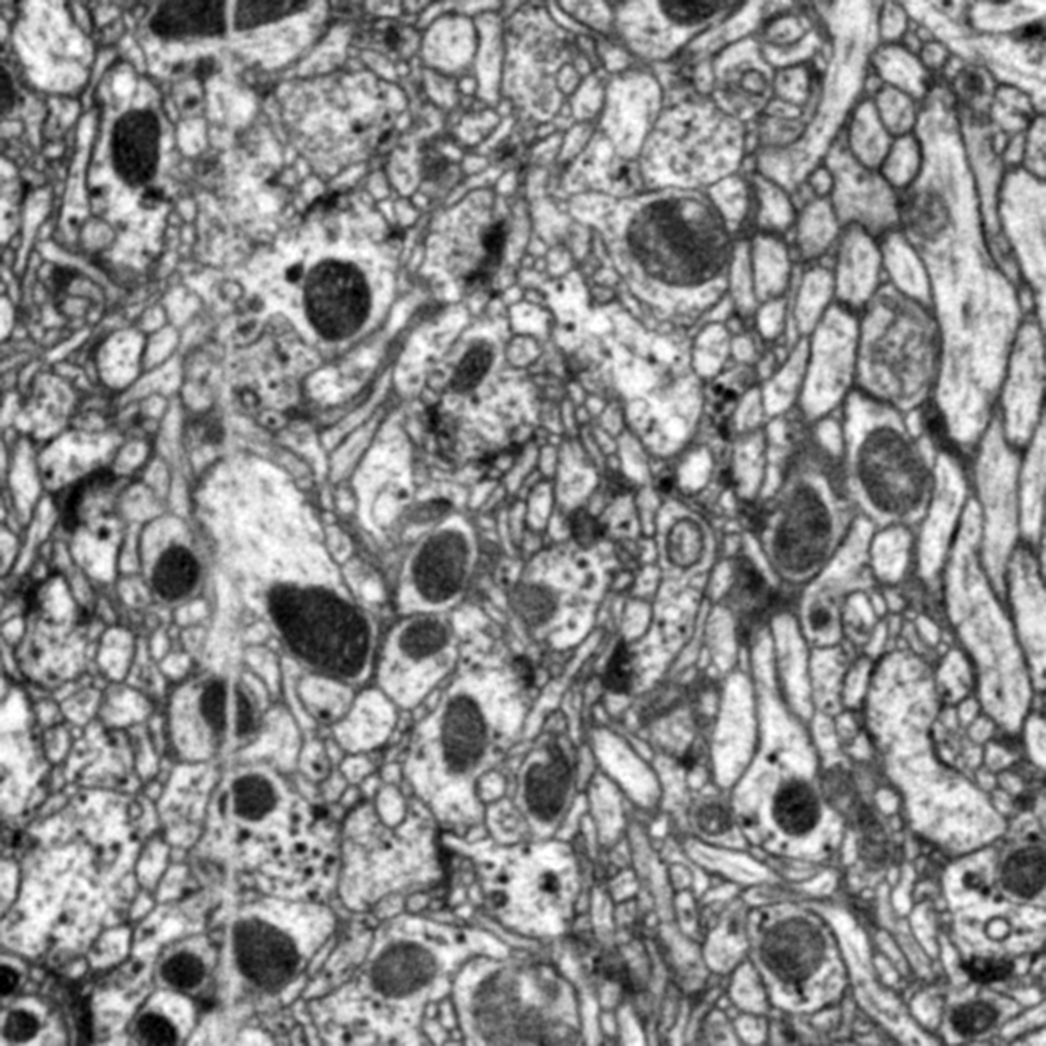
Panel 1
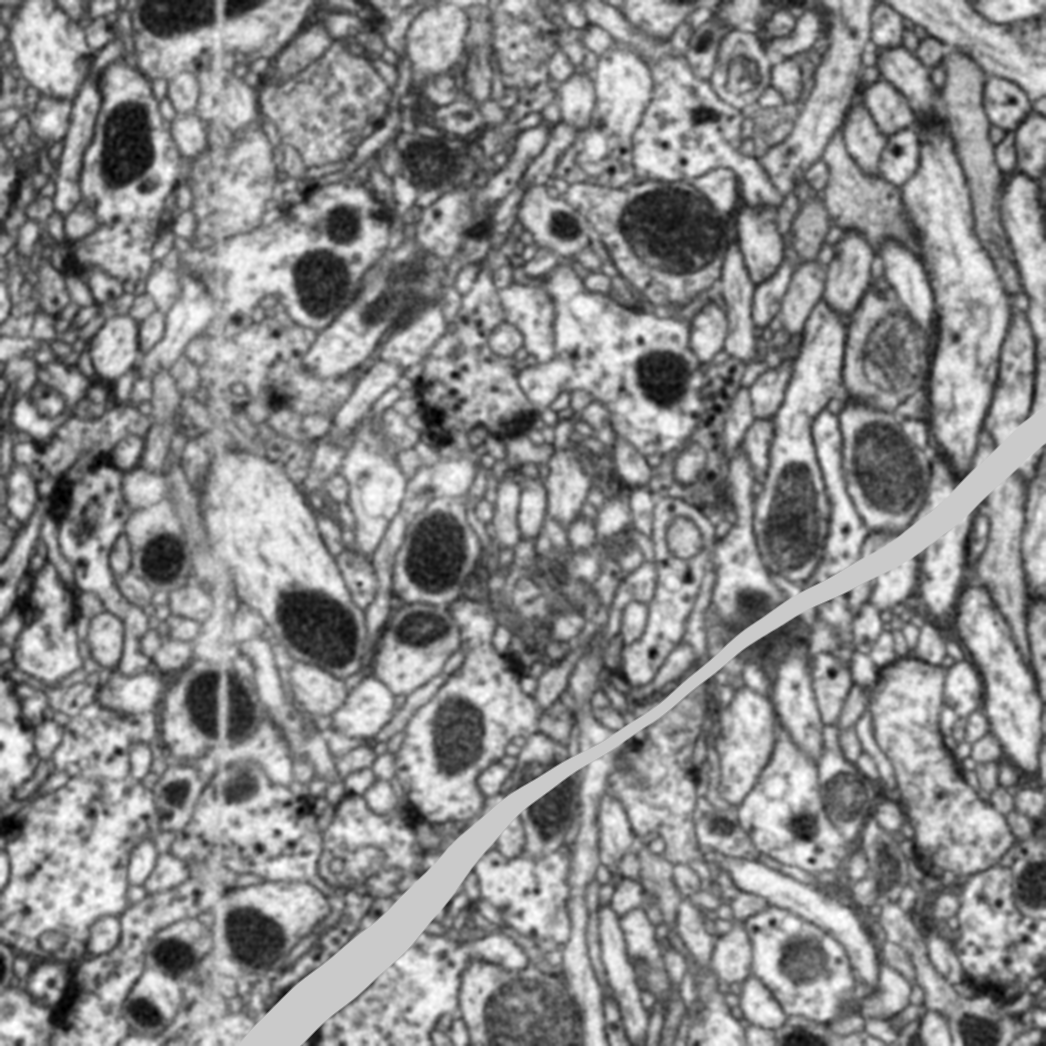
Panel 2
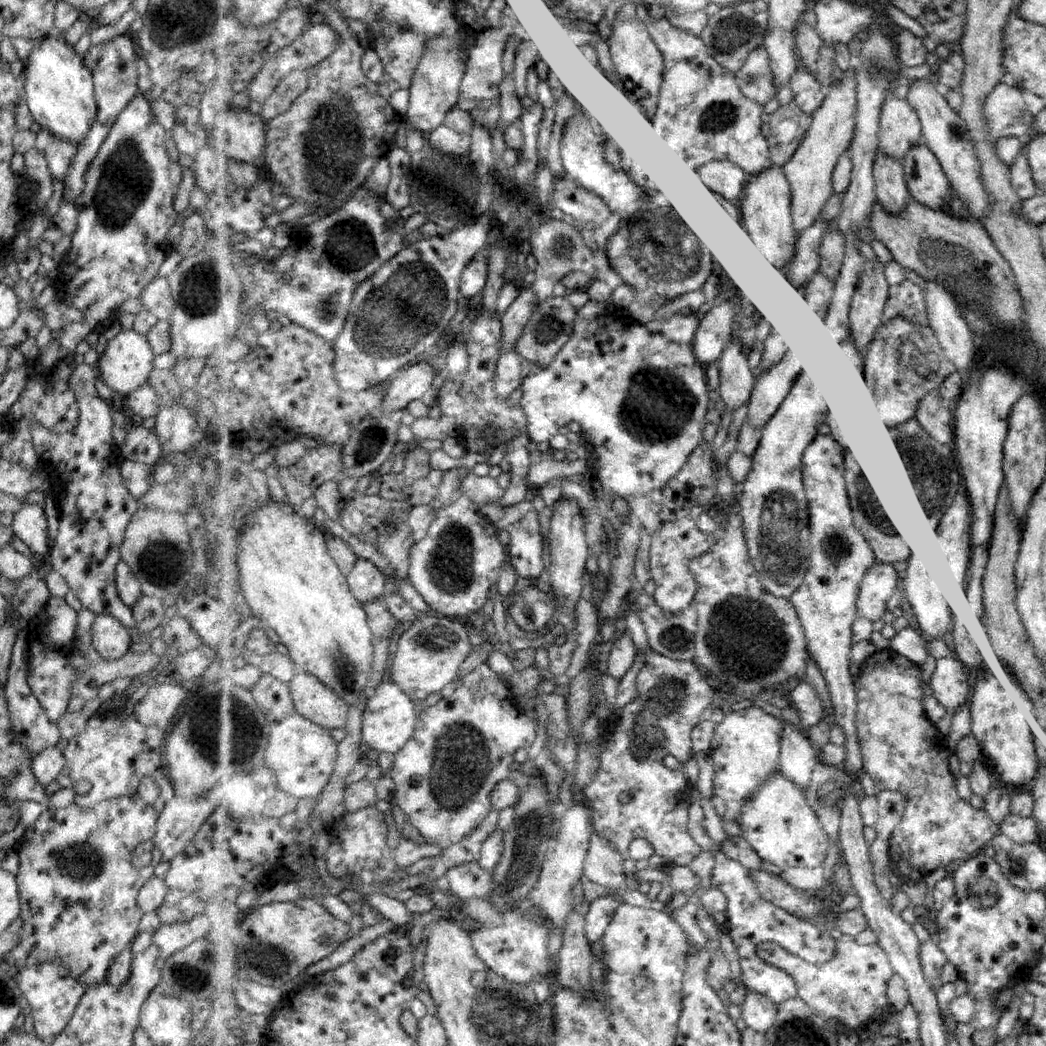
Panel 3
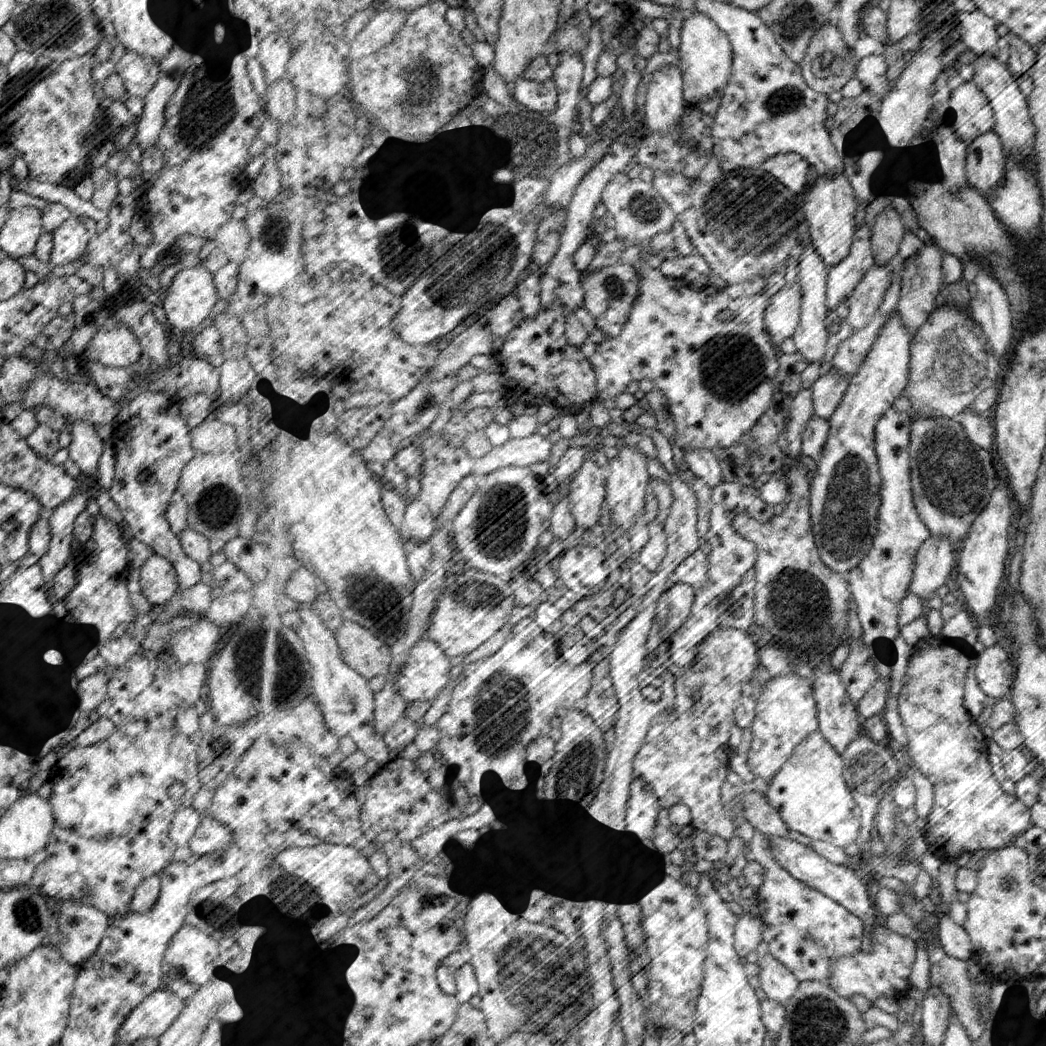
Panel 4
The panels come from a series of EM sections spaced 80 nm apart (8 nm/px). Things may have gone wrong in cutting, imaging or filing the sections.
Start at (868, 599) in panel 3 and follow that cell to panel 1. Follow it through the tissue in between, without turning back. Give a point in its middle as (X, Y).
(891, 553)

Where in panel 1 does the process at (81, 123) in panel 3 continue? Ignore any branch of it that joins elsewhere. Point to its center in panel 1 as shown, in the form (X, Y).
(57, 57)

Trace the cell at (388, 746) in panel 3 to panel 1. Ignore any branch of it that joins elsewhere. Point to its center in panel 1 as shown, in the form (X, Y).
(368, 728)

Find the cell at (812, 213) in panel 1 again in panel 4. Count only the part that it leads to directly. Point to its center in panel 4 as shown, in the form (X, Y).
(887, 233)

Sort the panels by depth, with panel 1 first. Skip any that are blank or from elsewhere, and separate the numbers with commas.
1, 2, 4, 3

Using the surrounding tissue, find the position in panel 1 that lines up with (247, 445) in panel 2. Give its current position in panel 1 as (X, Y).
(259, 459)

